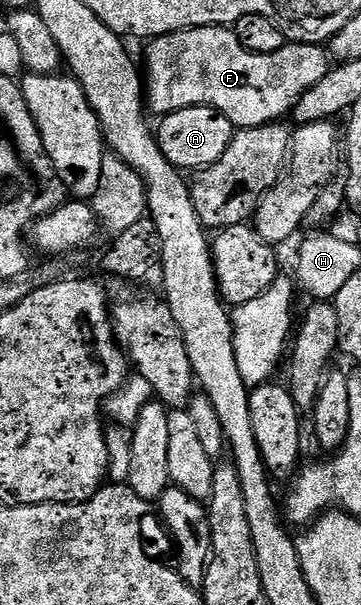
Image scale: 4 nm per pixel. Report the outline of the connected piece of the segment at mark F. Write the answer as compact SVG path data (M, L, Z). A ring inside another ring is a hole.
M225 25L196 27L155 37L146 49L144 97L158 115L210 105L238 129L269 125L291 112L299 99L332 68L322 45L287 43L272 55L248 51Z

